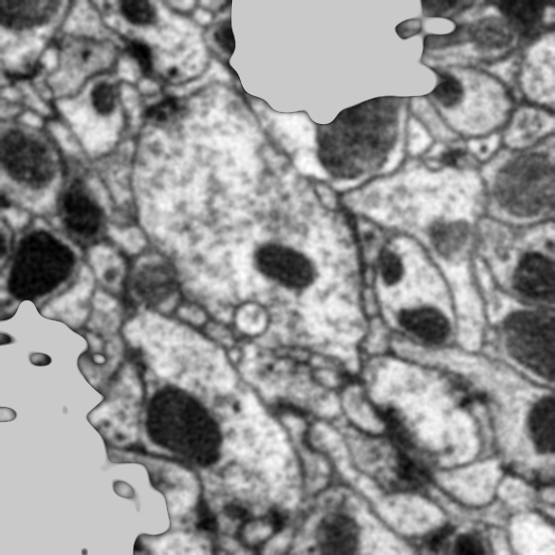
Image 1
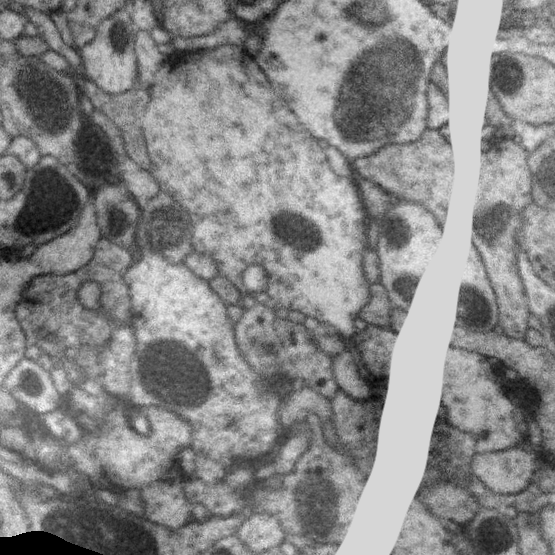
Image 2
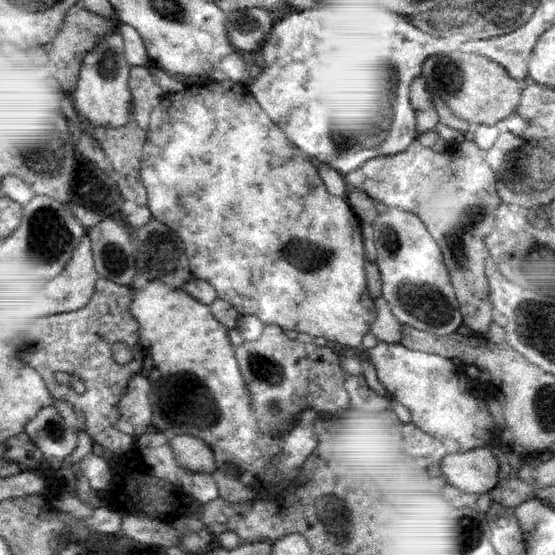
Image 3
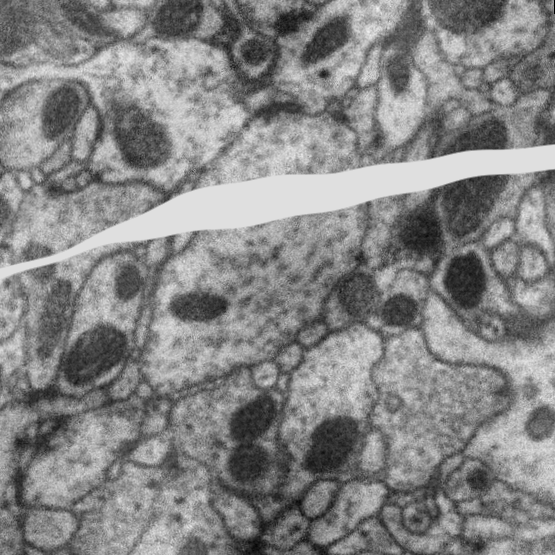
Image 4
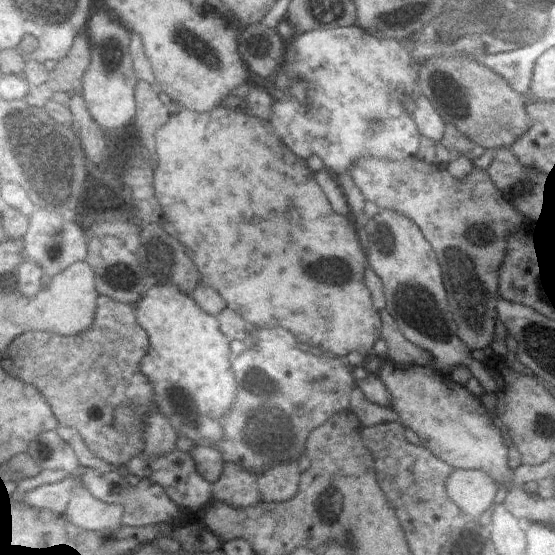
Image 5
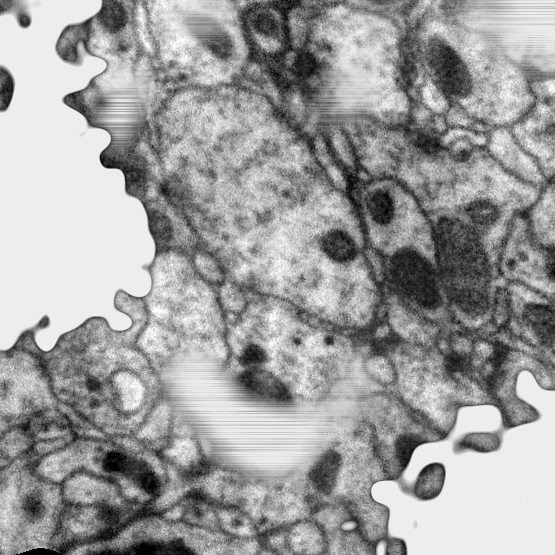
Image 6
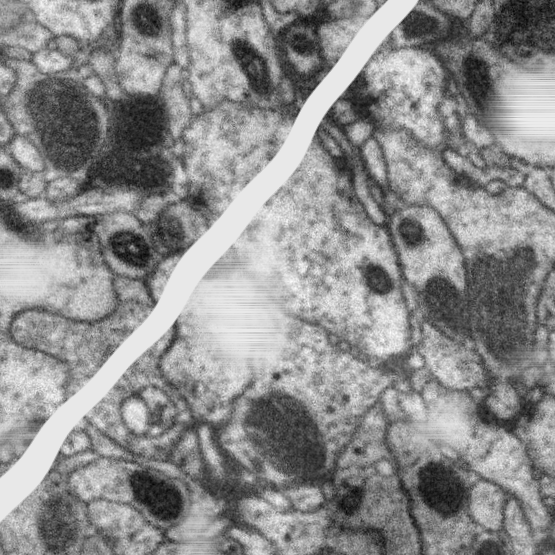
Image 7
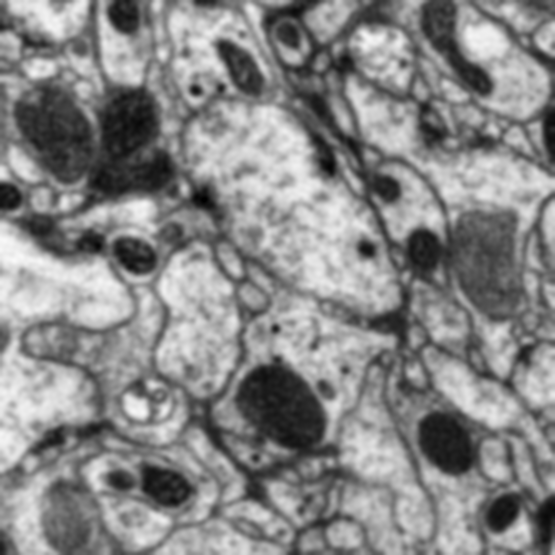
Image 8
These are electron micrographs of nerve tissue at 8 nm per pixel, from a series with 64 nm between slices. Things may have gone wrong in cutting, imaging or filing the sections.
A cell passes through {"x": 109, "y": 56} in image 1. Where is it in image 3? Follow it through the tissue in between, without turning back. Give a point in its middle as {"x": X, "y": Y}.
{"x": 83, "y": 30}

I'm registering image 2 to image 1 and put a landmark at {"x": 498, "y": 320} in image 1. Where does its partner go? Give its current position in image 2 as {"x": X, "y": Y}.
{"x": 536, "y": 307}

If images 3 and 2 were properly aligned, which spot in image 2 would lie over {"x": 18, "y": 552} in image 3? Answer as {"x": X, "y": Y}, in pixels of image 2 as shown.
{"x": 0, "y": 507}

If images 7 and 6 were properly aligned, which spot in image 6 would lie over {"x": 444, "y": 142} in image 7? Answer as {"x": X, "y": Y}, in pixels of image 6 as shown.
{"x": 406, "y": 108}

